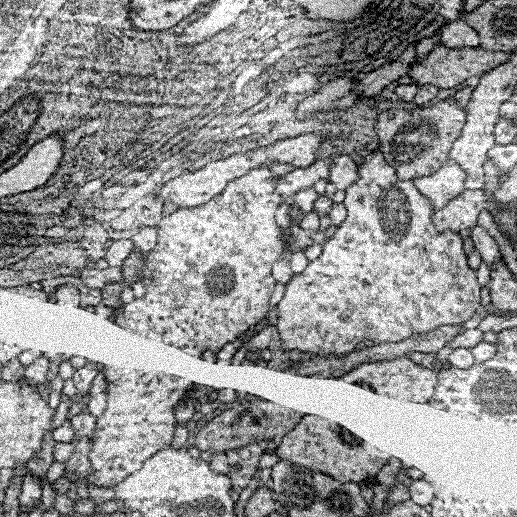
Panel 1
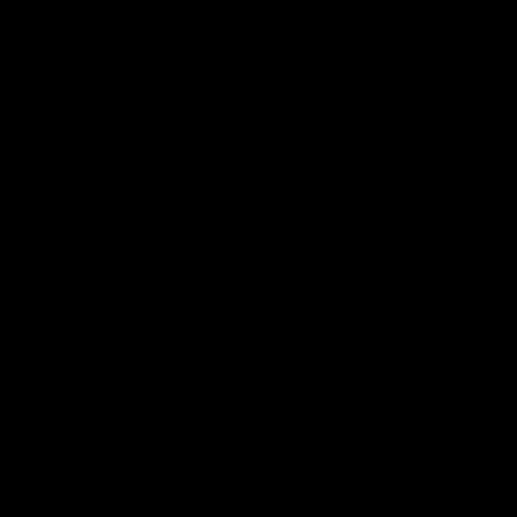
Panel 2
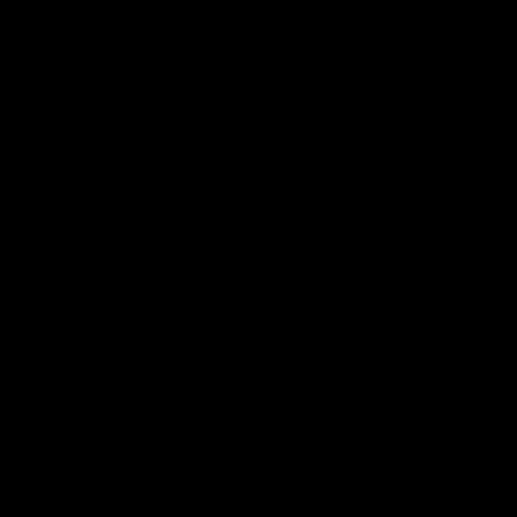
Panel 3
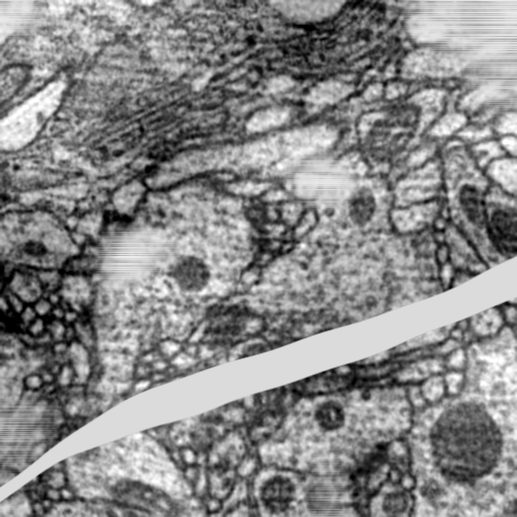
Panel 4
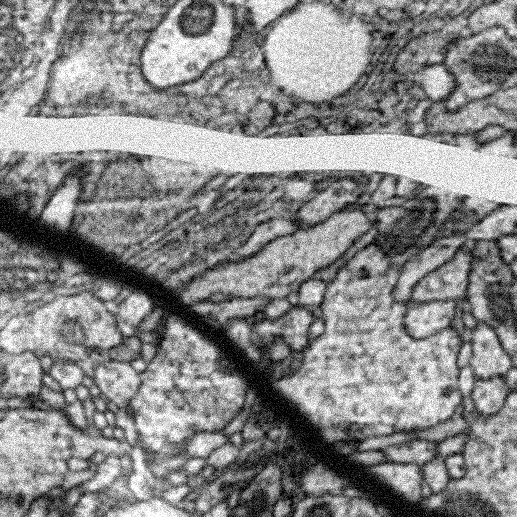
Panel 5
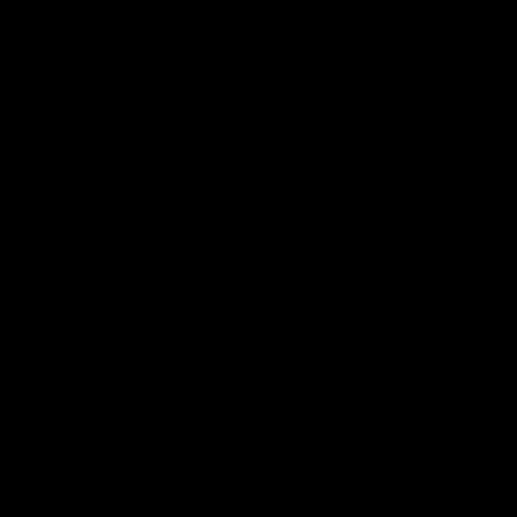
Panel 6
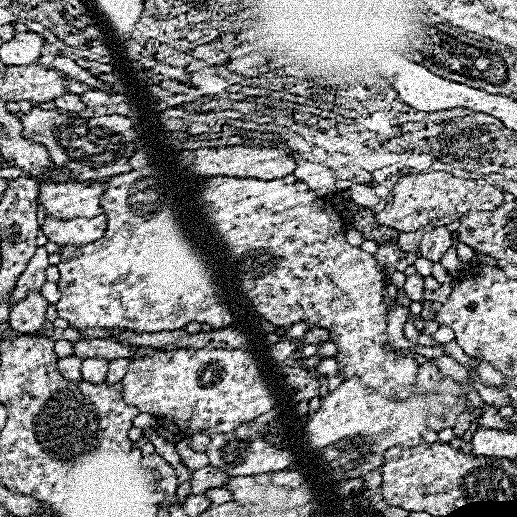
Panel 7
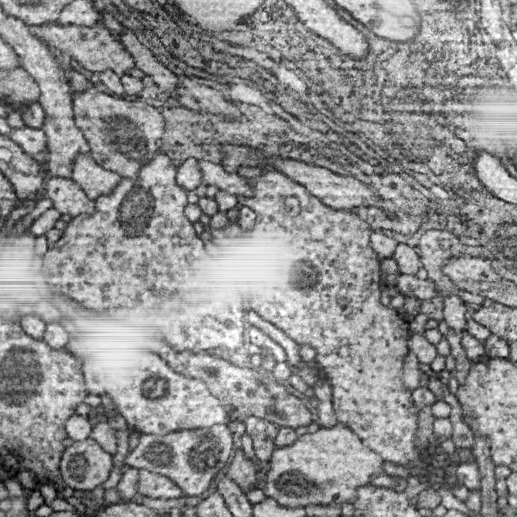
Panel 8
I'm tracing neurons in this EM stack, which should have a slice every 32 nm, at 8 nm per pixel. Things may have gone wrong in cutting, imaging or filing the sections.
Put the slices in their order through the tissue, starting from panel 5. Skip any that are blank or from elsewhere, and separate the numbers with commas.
5, 4, 7, 1, 8

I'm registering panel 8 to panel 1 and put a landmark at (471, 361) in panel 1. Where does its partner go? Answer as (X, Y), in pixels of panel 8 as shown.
(46, 339)

